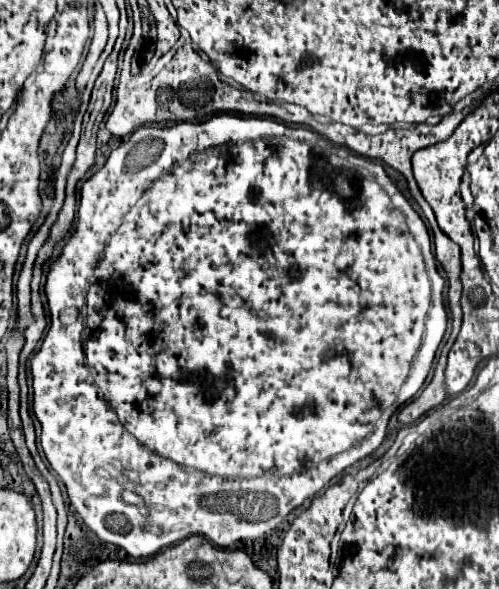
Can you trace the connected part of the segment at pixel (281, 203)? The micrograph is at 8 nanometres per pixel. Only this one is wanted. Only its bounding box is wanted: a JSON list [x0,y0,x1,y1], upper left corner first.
[31,114,447,558]

